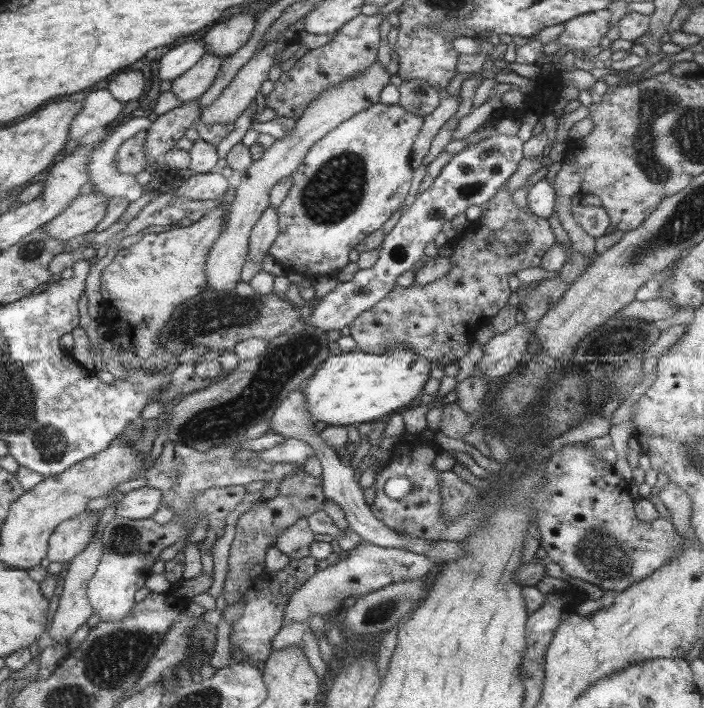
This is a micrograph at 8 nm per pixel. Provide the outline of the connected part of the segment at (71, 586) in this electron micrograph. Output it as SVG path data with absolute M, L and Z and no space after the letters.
M94 534L94 537L90 540L84 552L74 557L72 562L67 566L68 572L66 572L64 579L63 594L59 600L56 614L54 614L54 620L52 620L52 628L50 628L48 633L56 645L67 644L69 638L71 638L95 612L93 604L90 602L88 588L94 573L97 572L102 553L105 552L105 544L102 543L102 538L96 538L95 536L96 534Z

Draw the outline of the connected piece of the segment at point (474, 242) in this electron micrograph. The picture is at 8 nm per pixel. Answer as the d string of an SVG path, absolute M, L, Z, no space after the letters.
M507 182L498 194L483 206L483 210L478 221L458 233L458 237L447 242L452 249L452 255L446 257L454 263L448 274L426 286L417 284L412 284L409 288L396 286L383 301L378 302L372 309L362 313L353 321L351 336L356 341L357 350L382 354L396 346L408 346L410 350L422 354L424 358L430 358L430 362L444 365L448 365L451 361L457 363L468 354L472 342L464 342L464 340L470 338L476 330L480 330L480 324L488 327L488 320L494 318L496 312L500 312L508 304L508 296L510 296L508 272L540 267L544 253L557 243L548 219L539 218L529 210L514 204L512 195L508 193Z

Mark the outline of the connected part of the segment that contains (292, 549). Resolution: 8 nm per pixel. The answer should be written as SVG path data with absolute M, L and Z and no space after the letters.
M302 518L296 523L286 527L275 540L275 546L281 550L290 560L300 560L312 553L314 531L309 526L309 521Z

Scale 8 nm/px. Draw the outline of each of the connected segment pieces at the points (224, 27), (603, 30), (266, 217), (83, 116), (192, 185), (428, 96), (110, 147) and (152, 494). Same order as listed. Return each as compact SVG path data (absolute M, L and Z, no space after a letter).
M235 11L220 23L216 23L203 38L206 52L226 58L240 50L253 36L257 26L255 14Z
M588 13L577 16L564 23L564 31L557 38L558 46L566 46L568 50L599 50L600 40L606 36L609 20L604 14Z
M269 206L262 214L260 221L254 226L249 238L248 258L252 258L252 262L262 263L265 254L268 253L270 246L279 235L278 218L277 210Z
M108 89L92 91L82 101L82 112L74 117L70 127L71 140L78 141L91 130L106 127L118 118L124 103L116 100Z
M220 172L194 174L174 193L187 200L218 200L230 188L228 180Z
M406 80L399 86L398 105L412 114L427 115L441 103L438 91L426 80Z
M133 117L128 122L123 123L120 127L114 129L109 137L91 152L91 159L87 162L87 170L89 173L89 185L90 190L106 194L109 198L124 198L128 202L132 203L138 198L142 198L142 194L146 194L146 190L138 184L136 181L136 175L132 174L121 174L118 171L118 150L126 141L130 138L136 137L140 132L148 130L150 125L153 124L148 117Z
M144 486L126 493L118 502L116 513L130 519L144 519L152 517L161 506L162 492Z

